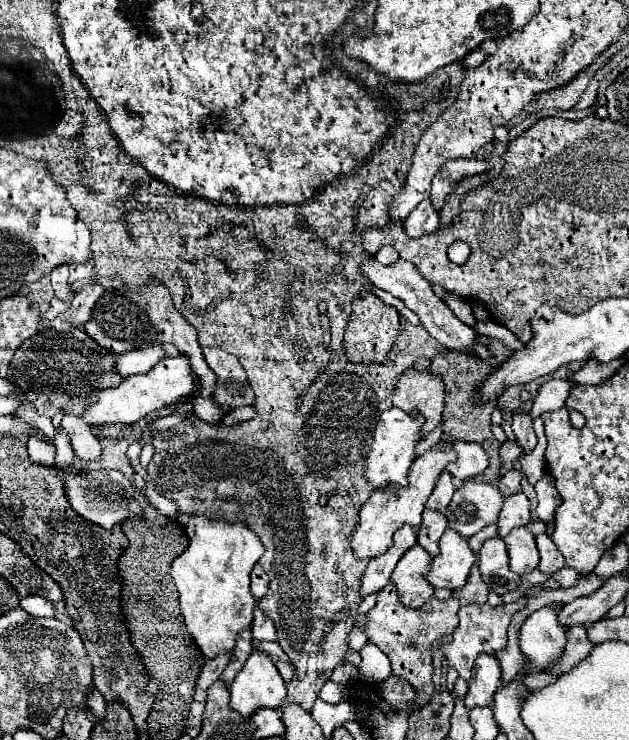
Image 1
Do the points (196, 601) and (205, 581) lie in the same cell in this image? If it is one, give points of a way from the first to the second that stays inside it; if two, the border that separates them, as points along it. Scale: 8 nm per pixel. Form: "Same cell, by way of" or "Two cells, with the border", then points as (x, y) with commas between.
Same cell, by way of (194, 594)

